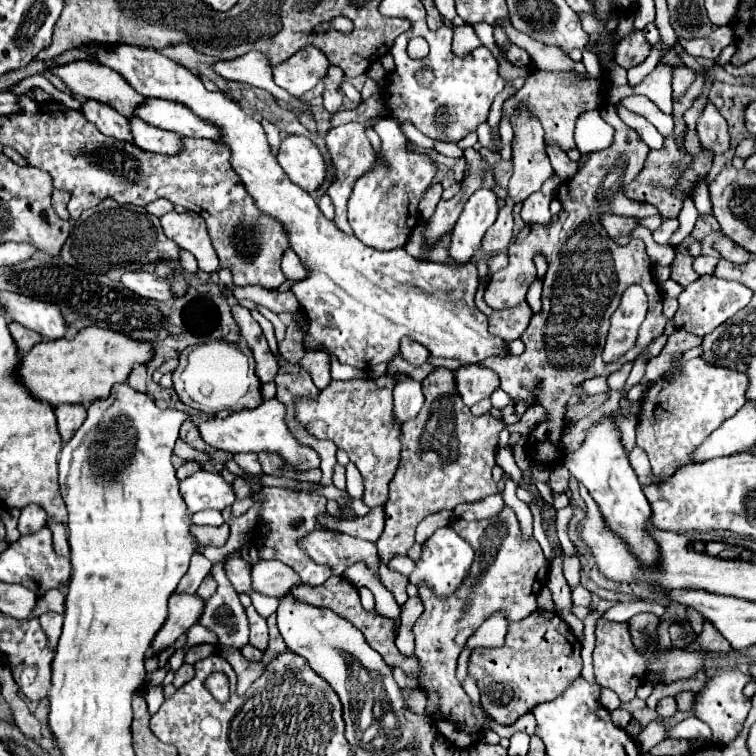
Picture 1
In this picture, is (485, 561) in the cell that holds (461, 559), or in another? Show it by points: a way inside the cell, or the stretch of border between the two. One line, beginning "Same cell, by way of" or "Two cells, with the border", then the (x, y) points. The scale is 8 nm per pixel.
Two cells, with the border (467, 580), (469, 570), (472, 568), (472, 563), (474, 563), (475, 559), (474, 548), (472, 547), (471, 543), (468, 543), (467, 540)

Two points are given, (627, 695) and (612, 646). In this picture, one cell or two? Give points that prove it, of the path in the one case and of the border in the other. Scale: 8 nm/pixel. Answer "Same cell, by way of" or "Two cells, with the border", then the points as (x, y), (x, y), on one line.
Same cell, by way of (625, 671)

